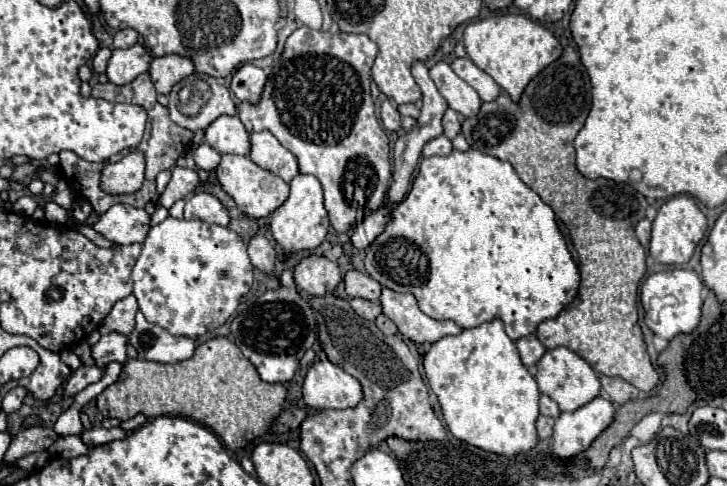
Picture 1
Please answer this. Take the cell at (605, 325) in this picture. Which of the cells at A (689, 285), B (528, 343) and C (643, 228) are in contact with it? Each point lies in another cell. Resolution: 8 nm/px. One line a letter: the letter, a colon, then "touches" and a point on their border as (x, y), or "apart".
A: touches (637, 291)
B: touches (540, 341)
C: touches (635, 233)

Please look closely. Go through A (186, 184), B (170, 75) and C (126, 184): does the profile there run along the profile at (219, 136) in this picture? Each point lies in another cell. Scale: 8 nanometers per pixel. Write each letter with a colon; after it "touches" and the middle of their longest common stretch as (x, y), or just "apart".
A: apart
B: apart
C: apart

